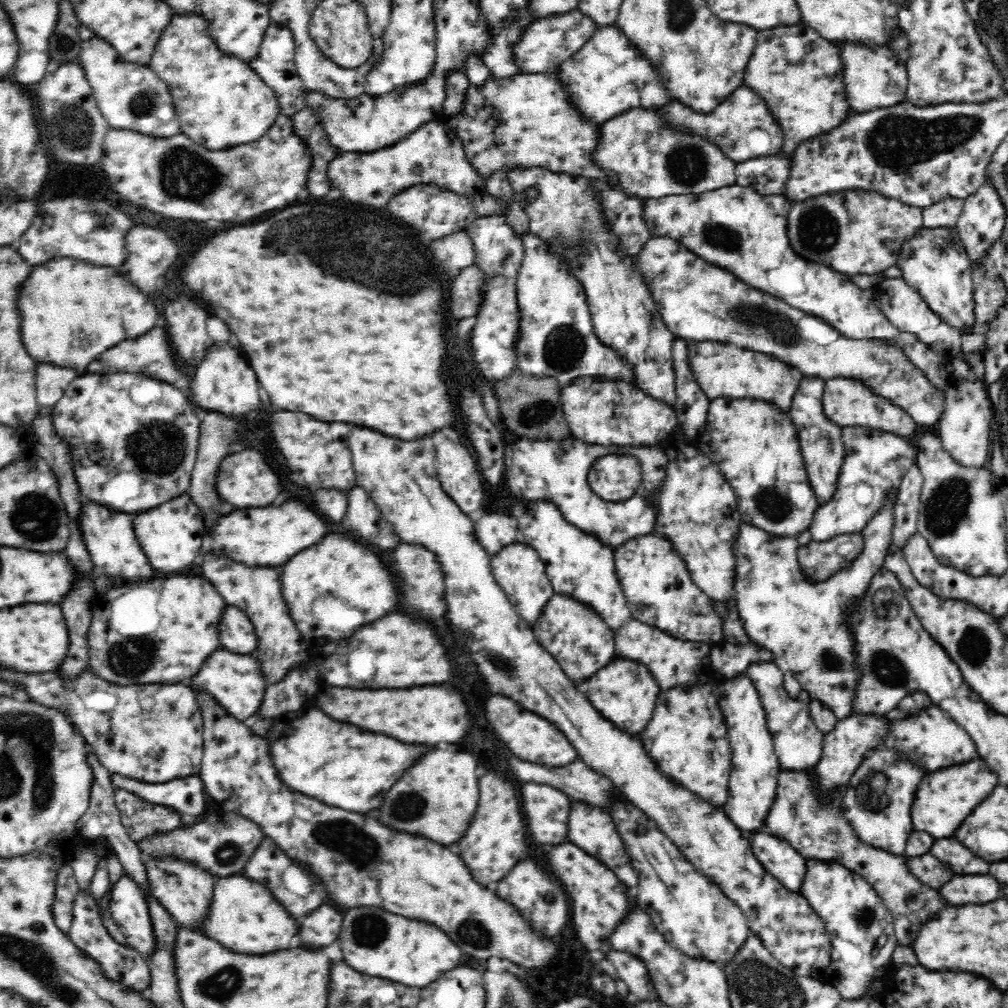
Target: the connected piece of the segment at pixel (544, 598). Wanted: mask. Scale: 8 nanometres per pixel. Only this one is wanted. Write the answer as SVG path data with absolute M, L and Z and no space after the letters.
M526 542L510 544L502 552L491 556L491 565L496 581L503 588L521 620L525 620L531 627L538 623L548 600L555 592L536 549Z

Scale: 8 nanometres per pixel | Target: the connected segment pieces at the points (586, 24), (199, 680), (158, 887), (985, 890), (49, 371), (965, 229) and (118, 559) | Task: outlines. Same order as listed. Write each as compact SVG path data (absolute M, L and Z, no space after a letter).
M572 9L562 15L552 15L534 21L527 31L520 36L514 53L516 63L524 73L550 72L556 70L564 60L572 58L584 44L598 31L600 25L587 13Z
M232 652L212 654L212 660L208 660L208 664L204 664L204 668L186 683L193 689L204 689L212 693L212 697L220 701L220 705L230 715L247 723L251 717L258 715L260 707L263 706L268 685L262 663L256 658L256 654L232 654Z
M144 860L150 881L150 891L175 918L177 924L189 928L195 933L203 930L204 922L210 916L212 908L212 896L216 878L204 870L182 863L182 861L148 861Z
M956 876L948 886L942 886L944 898L952 904L986 904L1000 898L1000 884L992 876Z
M38 362L35 375L38 404L44 407L55 405L64 396L66 388L74 380L74 376L76 376L76 372L70 368Z
M985 182L978 190L963 200L955 229L958 231L965 254L971 262L971 268L980 268L984 258L990 254L990 248L996 245L1001 237L1005 223L1005 210L994 189Z
M96 503L84 504L82 516L80 516L82 535L84 535L86 548L97 572L108 577L118 576L118 578L123 578L126 583L152 580L154 572L156 572L148 555L144 553L143 545L138 542L139 537L136 536L134 516L133 513L110 512L108 507L104 508Z

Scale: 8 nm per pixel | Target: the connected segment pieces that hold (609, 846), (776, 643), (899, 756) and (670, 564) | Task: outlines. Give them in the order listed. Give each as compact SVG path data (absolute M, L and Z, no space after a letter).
M574 802L574 810L570 816L570 840L572 844L584 848L588 854L596 856L600 862L608 864L608 868L612 868L616 872L616 876L620 876L619 880L628 886L636 886L638 884L638 872L632 866L631 856L628 853L627 845L623 842L623 837L616 829L616 823L612 820L610 813L602 812L600 808L588 806L588 804L580 804Z
M895 493L884 504L868 524L861 530L864 550L844 569L837 570L825 579L812 579L800 567L799 544L796 538L769 535L759 528L740 524L735 540L736 557L736 601L744 629L752 641L769 650L783 669L794 673L801 688L810 698L818 700L834 713L837 720L855 712L856 688L862 680L859 656L856 653L855 634L852 632L851 616L858 610L871 587L871 580L884 568L887 553L892 550L891 530L893 525L892 507Z
M894 747L876 748L862 760L845 785L843 811L865 844L890 853L904 854L909 837L914 832L910 820L912 804L926 774L924 764Z
M656 530L628 539L623 545L615 547L615 567L620 586L631 605L631 616L671 633L682 641L700 641L720 644L723 640L723 620L716 611L714 600L708 596L690 576L690 571L670 537Z

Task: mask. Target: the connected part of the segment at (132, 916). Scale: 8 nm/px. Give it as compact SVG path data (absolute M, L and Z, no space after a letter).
M122 876L112 890L111 910L126 944L145 956L156 952L156 935L148 904L141 888L131 878Z

